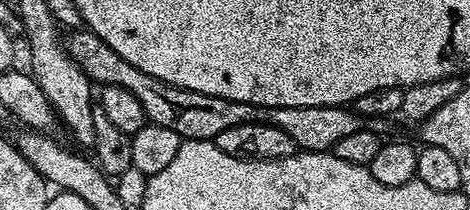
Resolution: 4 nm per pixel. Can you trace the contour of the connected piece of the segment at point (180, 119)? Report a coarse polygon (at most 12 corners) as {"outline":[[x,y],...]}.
{"outline":[[77,28],[65,50],[98,87],[127,88],[152,125],[215,140],[270,122],[298,151],[381,132],[344,106],[248,106],[167,84]]}

